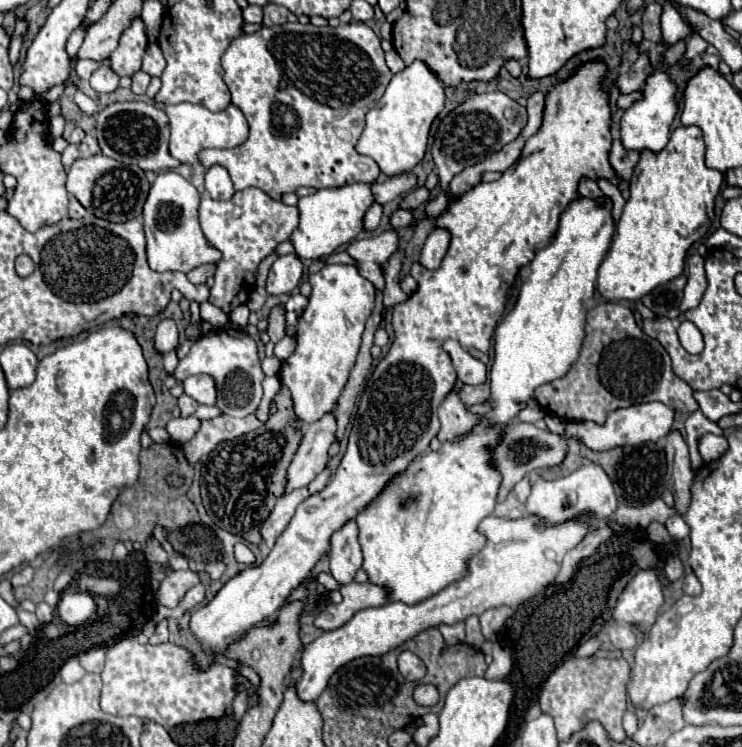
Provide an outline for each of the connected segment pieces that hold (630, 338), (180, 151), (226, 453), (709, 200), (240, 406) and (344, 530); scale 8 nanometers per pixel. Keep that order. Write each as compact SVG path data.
M601 303L587 313L585 339L577 363L565 377L539 387L535 399L547 413L557 415L565 423L595 421L597 425L603 425L615 409L649 401L661 401L681 413L699 409L693 389L673 373L663 345L643 333L631 309L623 303Z
M177 103L177 105L167 105L165 113L169 117L169 125L171 125L171 141L169 141L169 151L175 159L179 159L181 163L189 163L195 165L197 163L197 153L201 149L213 147L213 149L231 149L241 145L247 135L249 135L249 125L247 119L243 115L243 111L237 105L229 105L227 109L213 113L203 105L195 105L195 103Z
M285 385L275 397L277 413L269 421L243 437L219 443L203 465L201 497L207 515L221 529L243 537L253 545L261 545L261 525L275 507L275 501L285 493L287 467L301 443L301 421L293 413L293 399Z
M677 127L661 153L643 151L631 179L631 197L627 199L615 239L597 271L597 289L605 301L639 301L657 285L669 283L683 273L687 249L707 235L715 219L715 197L721 189L723 173L705 165L703 133L697 127Z
M217 329L207 337L199 337L191 351L179 359L179 365L173 371L173 377L177 381L183 381L189 375L209 375L215 381L217 387L217 407L221 413L229 417L247 417L257 409L263 397L261 381L263 381L263 371L261 371L261 361L259 361L259 351L257 343L253 337L231 337L225 329Z
M349 519L339 531L331 535L329 563L331 563L331 575L339 583L351 583L357 569L361 567L363 555L361 555L361 545L357 535L359 531L355 519Z

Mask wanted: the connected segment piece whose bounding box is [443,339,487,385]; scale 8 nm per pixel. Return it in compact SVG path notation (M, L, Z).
M453 339L445 341L443 349L449 353L449 357L453 361L453 367L457 371L457 379L461 383L467 383L467 385L485 383L487 367L481 361L477 361L475 357L471 357L457 341Z

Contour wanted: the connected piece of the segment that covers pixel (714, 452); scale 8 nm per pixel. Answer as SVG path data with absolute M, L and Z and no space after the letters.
M703 435L701 443L699 443L699 453L703 457L703 461L713 461L717 457L721 457L721 453L725 453L725 437L723 435Z

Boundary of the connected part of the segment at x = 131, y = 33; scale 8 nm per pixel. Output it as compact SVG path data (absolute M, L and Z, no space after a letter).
M135 17L131 25L121 33L119 47L111 53L109 61L119 77L129 77L141 69L141 57L147 49L147 31L141 17Z

